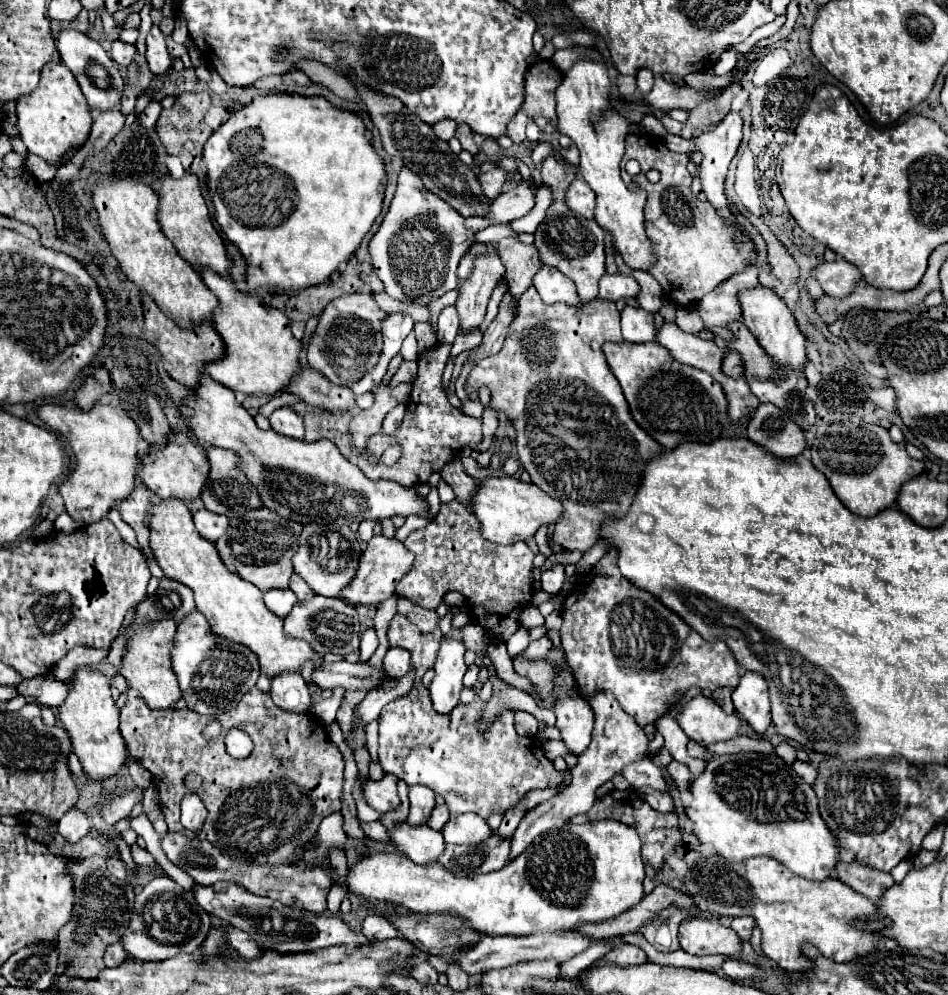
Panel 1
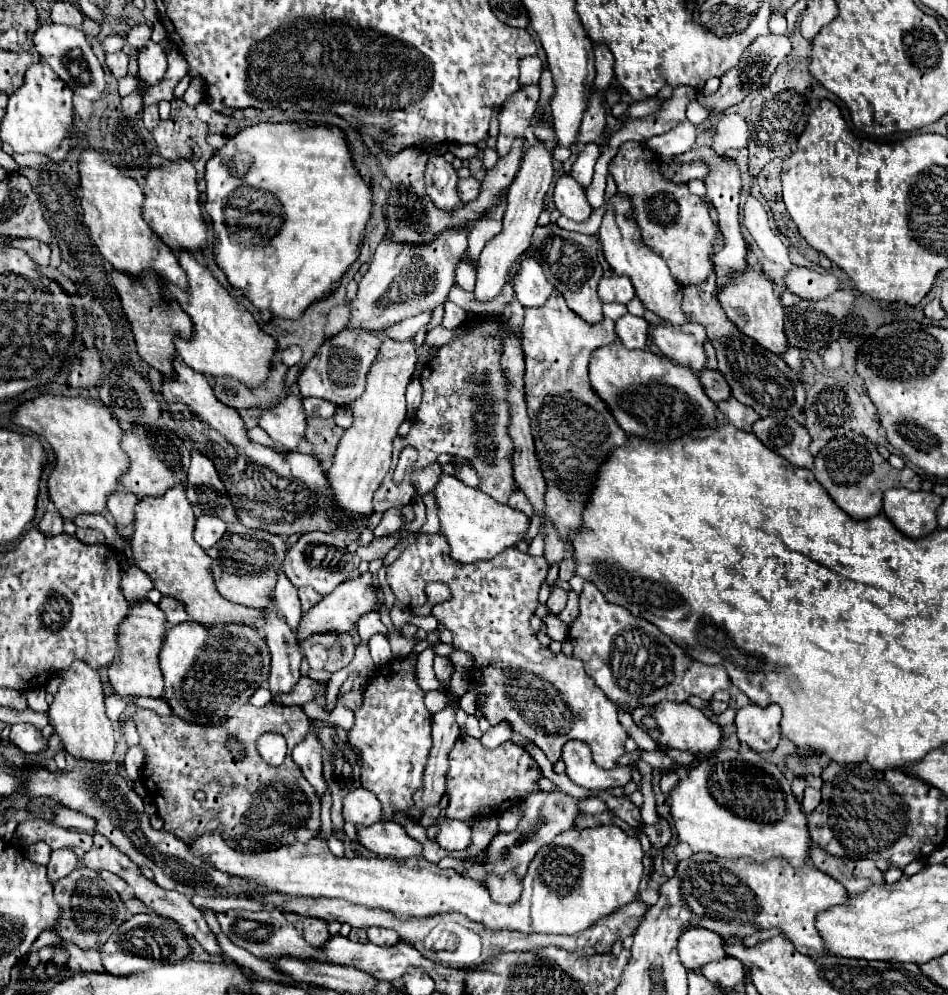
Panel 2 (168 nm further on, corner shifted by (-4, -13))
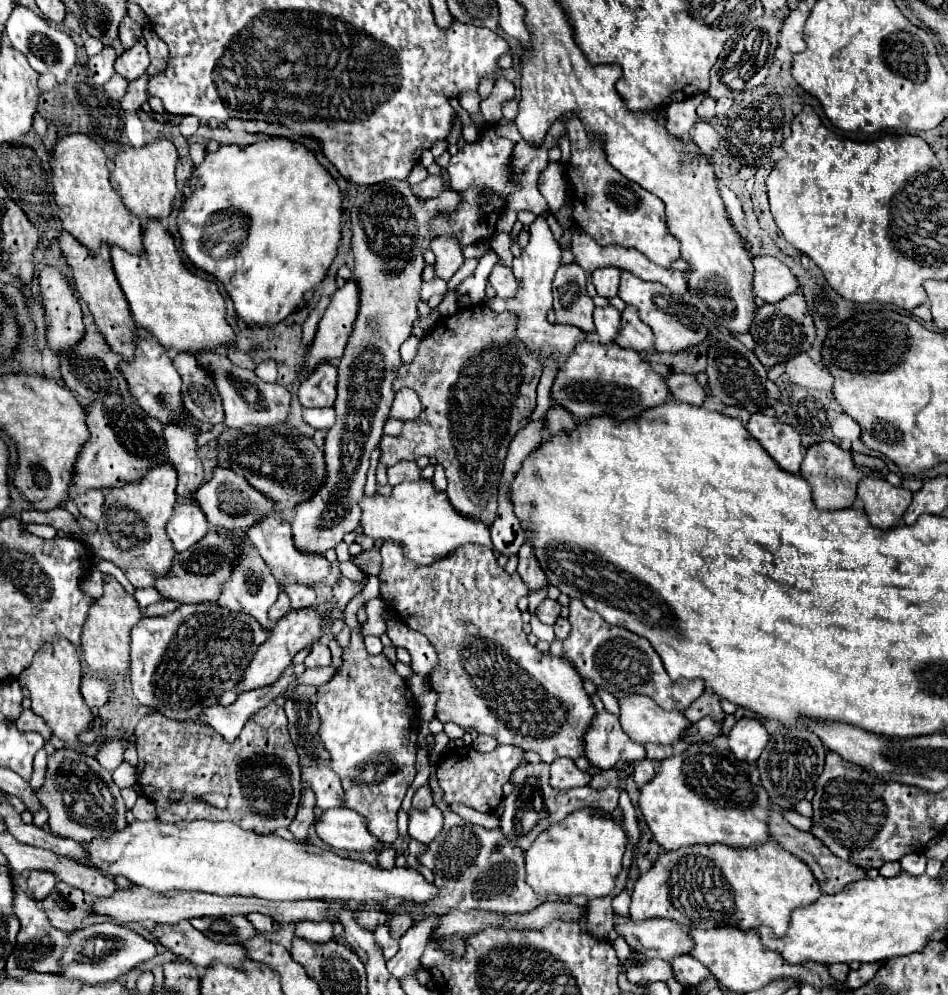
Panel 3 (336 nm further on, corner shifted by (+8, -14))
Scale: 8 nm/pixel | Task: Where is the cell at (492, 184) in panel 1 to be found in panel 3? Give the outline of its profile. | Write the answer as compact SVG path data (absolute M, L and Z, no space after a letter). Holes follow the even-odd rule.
M427 176L427 180L411 188L413 188L413 194L419 198L435 198L445 190L445 182L439 176Z

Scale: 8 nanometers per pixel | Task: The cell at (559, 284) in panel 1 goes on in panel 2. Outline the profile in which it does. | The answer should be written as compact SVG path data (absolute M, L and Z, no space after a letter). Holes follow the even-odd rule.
M523 259L521 263L521 273L513 281L515 297L525 305L525 307L541 307L549 295L553 295L553 285L547 281L541 265L535 259Z

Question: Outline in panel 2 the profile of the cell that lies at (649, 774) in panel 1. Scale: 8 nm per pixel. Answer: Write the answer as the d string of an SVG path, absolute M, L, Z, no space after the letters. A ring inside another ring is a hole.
M569 741L563 747L563 761L567 777L585 787L585 789L609 789L609 787L625 787L633 781L630 766L619 766L617 769L599 769L593 759L587 743Z

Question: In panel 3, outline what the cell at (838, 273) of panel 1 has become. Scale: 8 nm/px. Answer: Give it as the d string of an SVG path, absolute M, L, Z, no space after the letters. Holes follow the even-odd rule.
M755 256L753 266L755 266L753 294L757 298L761 298L765 302L777 302L793 292L799 292L797 278L777 258Z

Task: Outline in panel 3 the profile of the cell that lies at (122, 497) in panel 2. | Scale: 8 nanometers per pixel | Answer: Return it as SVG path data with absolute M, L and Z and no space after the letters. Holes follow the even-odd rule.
M87 490L75 498L75 506L79 508L81 516L97 522L103 516L103 500L105 496L101 490Z

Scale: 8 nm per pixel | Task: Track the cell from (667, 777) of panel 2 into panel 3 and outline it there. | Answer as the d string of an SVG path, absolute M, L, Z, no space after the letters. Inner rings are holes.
M639 760L637 764L633 764L633 780L635 780L635 784L641 788L649 778L653 778L653 772L655 772L655 768L653 768L653 762L651 760Z

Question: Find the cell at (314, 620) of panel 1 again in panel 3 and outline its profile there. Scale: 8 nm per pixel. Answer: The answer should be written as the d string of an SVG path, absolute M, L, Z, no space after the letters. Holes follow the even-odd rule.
M315 642L309 656L305 658L305 666L307 668L313 668L313 666L329 666L331 664L331 652L325 644L321 642Z

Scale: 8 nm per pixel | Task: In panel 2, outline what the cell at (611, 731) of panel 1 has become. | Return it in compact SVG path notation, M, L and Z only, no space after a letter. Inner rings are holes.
M433 533L421 535L417 543L409 545L401 553L401 557L393 565L389 565L387 583L395 597L407 609L423 607L427 603L427 583L445 583L449 587L451 599L437 603L431 615L453 631L453 645L457 649L469 651L475 657L477 671L469 675L469 681L473 685L479 683L479 693L487 695L483 715L489 719L491 725L497 725L499 721L507 719L513 725L513 731L533 741L547 755L547 759L549 751L553 751L553 739L581 739L591 747L593 761L597 763L597 767L613 769L619 757L625 755L625 741L629 737L625 727L619 723L617 705L613 705L609 697L597 689L593 679L587 677L579 659L565 657L563 653L553 655L549 647L543 647L537 641L529 627L529 619L533 617L539 605L537 593L543 579L547 577L547 569L549 563L545 563L543 557L533 557L529 553L521 553L519 549L509 549L489 561L475 561L467 565L457 563L455 559L449 559L449 543L445 543L445 537L441 533Z

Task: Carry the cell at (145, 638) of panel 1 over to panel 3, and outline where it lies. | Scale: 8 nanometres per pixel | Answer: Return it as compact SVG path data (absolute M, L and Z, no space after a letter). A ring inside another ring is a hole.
M105 574L103 576L103 596L93 600L93 604L89 608L89 616L85 620L83 634L81 634L81 654L93 672L115 672L115 674L129 676L129 636L131 636L131 628L133 628L133 624L137 624L137 620L141 620L141 610L139 610L137 600L133 598L133 594L125 592L125 588L113 576Z

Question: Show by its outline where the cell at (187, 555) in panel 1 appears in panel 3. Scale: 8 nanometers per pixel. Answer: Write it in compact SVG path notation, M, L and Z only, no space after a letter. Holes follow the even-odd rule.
M163 462L153 466L145 478L125 484L121 488L101 488L105 492L103 518L97 522L97 530L91 534L93 550L99 558L111 560L119 566L127 580L135 588L153 586L155 578L167 576L173 564L175 548L165 534L165 524L175 506L177 472L173 464Z

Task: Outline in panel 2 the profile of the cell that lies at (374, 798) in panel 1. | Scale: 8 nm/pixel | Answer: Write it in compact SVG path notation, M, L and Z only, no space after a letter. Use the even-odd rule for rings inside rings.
M359 787L343 799L343 817L355 827L369 825L381 821L383 807L373 791L365 791L363 787Z

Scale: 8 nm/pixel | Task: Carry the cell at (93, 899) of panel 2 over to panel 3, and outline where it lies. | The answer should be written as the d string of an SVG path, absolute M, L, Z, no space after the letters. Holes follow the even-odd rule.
M57 882L55 892L51 892L45 900L43 900L43 910L49 918L49 922L57 928L63 930L67 934L75 932L85 918L89 918L89 904L93 900L91 894L71 888L65 882Z

